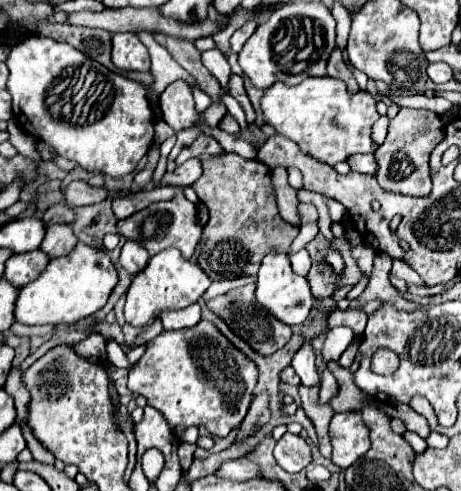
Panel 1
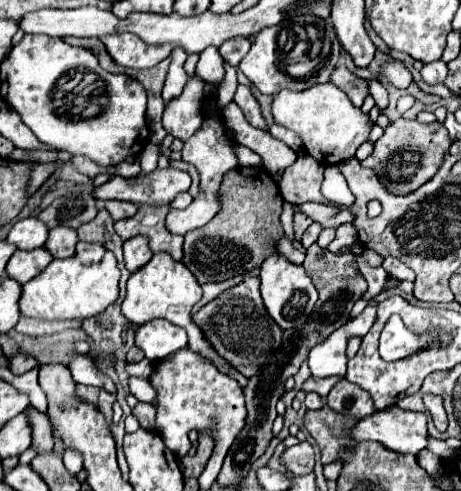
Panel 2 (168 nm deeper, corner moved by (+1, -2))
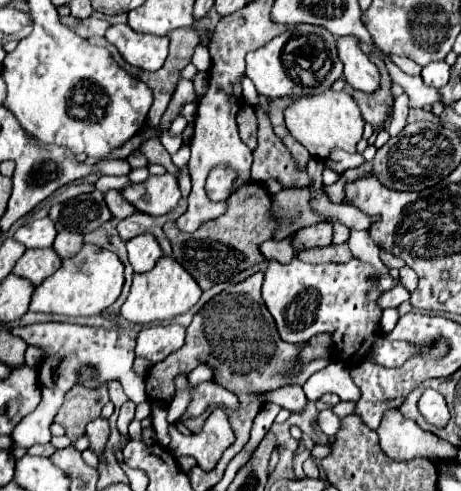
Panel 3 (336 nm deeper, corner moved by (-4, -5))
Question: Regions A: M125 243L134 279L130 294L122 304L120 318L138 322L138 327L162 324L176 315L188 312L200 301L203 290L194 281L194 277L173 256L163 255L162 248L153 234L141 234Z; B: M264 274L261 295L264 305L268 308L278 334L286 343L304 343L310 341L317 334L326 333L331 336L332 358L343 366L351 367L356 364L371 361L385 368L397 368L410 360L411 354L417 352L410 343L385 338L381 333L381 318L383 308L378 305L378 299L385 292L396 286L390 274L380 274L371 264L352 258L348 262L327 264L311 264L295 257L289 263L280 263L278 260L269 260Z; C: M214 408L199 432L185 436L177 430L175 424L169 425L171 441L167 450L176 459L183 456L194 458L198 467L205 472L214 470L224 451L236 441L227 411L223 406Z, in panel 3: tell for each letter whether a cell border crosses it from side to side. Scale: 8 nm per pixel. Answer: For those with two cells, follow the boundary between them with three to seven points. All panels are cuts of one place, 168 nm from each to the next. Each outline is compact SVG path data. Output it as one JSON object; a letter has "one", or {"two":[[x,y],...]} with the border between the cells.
{"A":{"two":[[162,254],[150,269],[134,273]]},"B":"one","C":"one"}

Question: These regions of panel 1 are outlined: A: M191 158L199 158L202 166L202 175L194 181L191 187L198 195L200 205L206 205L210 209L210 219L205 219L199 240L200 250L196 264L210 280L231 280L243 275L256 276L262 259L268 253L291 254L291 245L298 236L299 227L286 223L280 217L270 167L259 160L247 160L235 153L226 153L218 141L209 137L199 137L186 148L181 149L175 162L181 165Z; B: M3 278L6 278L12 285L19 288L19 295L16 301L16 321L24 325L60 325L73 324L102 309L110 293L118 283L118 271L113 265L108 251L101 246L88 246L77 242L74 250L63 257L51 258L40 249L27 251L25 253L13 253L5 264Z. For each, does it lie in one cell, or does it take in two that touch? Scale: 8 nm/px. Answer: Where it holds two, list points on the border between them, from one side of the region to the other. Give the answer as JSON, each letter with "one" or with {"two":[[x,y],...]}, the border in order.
{"A":{"two":[[225,152],[221,155],[200,155],[198,157]]},"B":{"two":[[50,257],[41,273],[19,288]]}}

